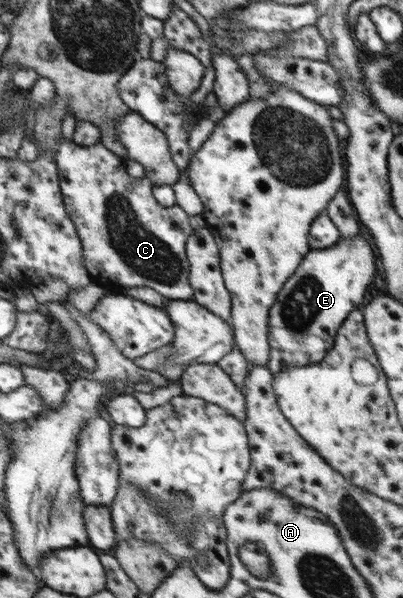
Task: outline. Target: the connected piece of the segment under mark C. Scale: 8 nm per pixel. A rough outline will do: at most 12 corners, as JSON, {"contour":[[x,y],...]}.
{"contour":[[62,136],[94,283],[192,300],[191,216],[103,143]]}

